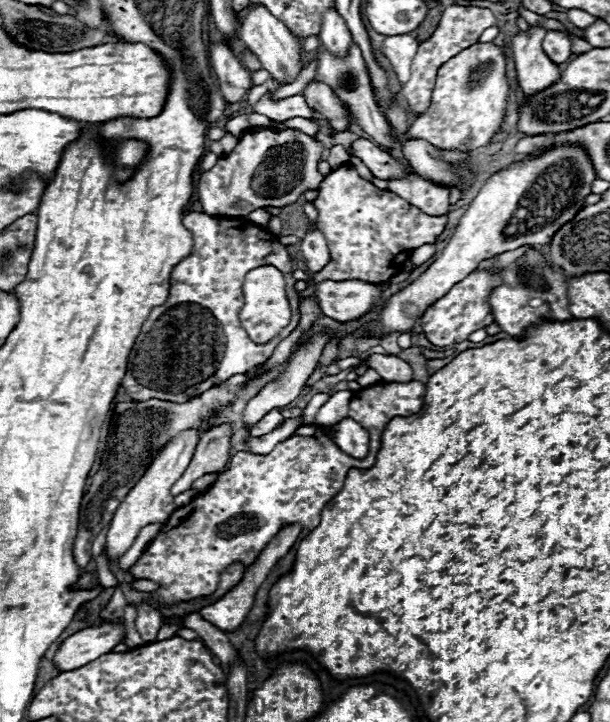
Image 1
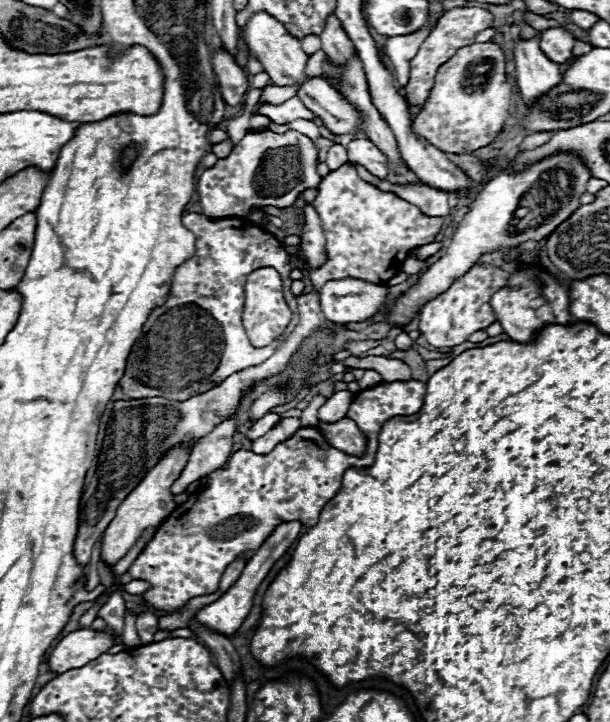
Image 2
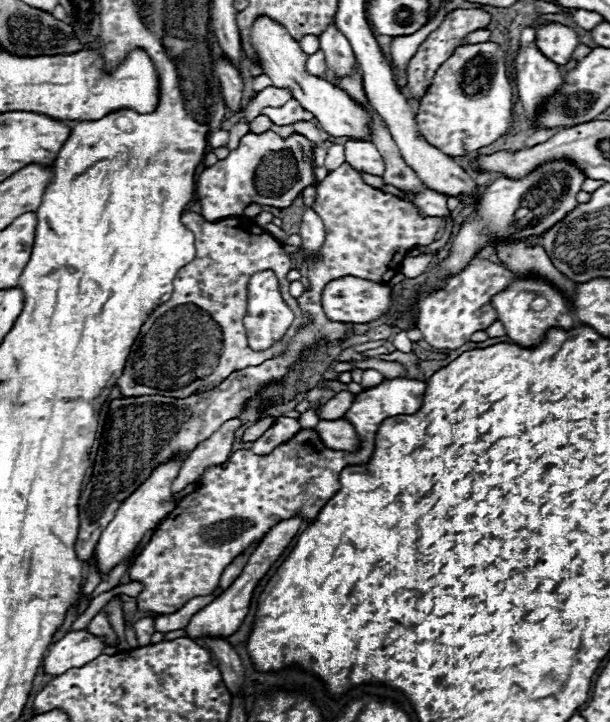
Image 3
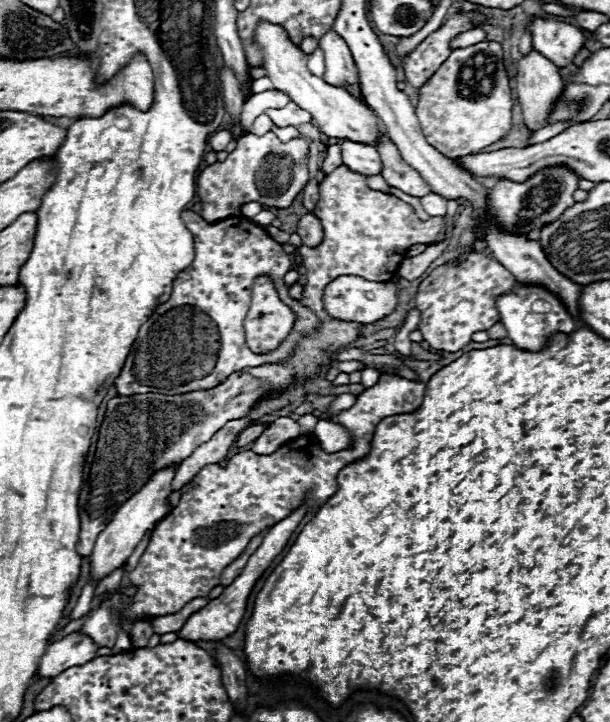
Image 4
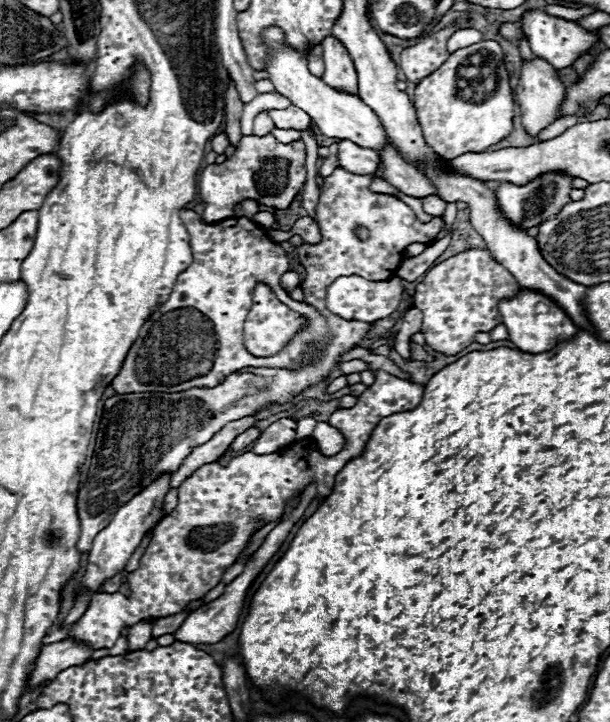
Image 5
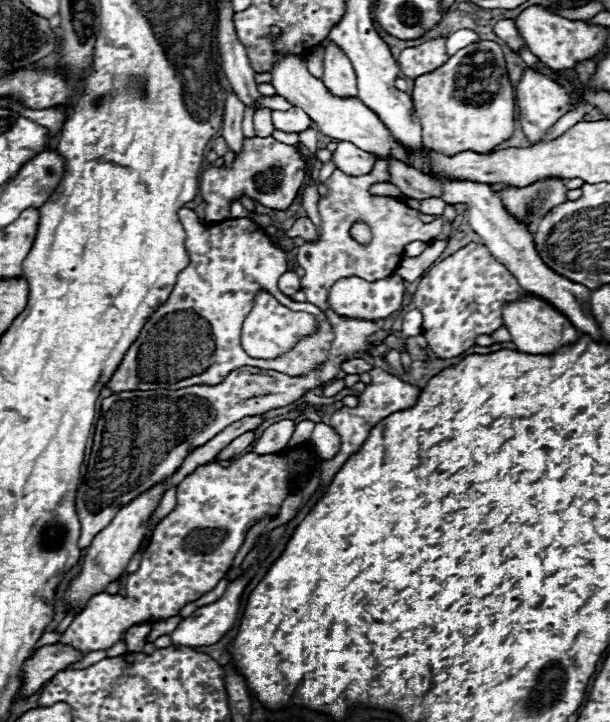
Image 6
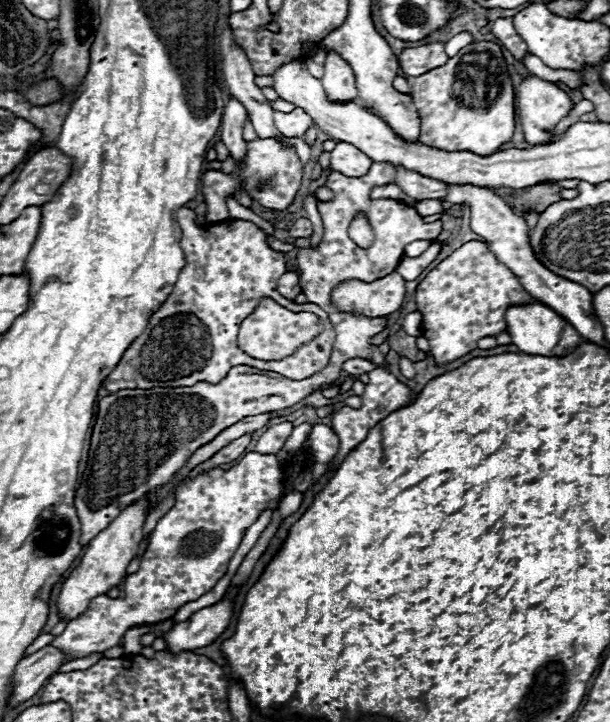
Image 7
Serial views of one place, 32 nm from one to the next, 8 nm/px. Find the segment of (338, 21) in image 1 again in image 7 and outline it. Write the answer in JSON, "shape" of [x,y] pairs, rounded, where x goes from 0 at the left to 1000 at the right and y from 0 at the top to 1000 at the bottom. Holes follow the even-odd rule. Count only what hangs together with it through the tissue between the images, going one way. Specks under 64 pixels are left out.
{"shape":[[[534,72],[531,105],[525,108],[541,139],[584,139],[584,105],[574,89],[554,72]]]}

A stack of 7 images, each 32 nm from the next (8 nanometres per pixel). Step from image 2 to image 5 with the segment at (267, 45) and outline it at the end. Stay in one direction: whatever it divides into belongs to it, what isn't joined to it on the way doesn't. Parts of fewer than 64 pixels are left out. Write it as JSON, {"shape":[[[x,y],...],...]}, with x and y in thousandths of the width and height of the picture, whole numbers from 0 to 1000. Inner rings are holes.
{"shape":[[[439,36],[430,42],[426,47],[430,58],[439,61],[443,69],[443,83],[439,83],[439,102],[443,111],[452,122],[452,127],[466,130],[482,147],[495,150],[498,155],[508,158],[515,175],[538,191],[557,191],[557,194],[574,194],[587,202],[597,205],[613,205],[623,208],[626,202],[633,202],[639,197],[639,191],[633,188],[633,180],[626,177],[620,161],[580,130],[567,130],[567,127],[554,127],[548,122],[541,122],[538,116],[531,116],[528,108],[511,105],[502,94],[502,75],[489,72],[482,66],[475,66],[472,61],[466,61],[466,44],[456,36]]]}

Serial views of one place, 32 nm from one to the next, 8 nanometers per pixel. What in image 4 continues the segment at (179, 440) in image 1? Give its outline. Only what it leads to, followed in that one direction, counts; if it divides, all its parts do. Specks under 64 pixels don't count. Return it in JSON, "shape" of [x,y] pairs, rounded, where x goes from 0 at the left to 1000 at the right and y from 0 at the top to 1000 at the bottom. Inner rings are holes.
{"shape":[[[275,645],[275,648],[252,654],[252,659],[213,693],[207,693],[207,698],[200,698],[193,704],[193,709],[187,709],[187,717],[180,720],[180,726],[161,740],[154,762],[148,767],[148,787],[161,803],[174,801],[184,789],[203,784],[207,773],[213,773],[213,767],[220,765],[226,751],[236,745],[236,740],[243,734],[252,734],[256,726],[279,709],[275,687],[282,681],[279,670],[285,665],[285,657],[289,657],[285,645]]]}

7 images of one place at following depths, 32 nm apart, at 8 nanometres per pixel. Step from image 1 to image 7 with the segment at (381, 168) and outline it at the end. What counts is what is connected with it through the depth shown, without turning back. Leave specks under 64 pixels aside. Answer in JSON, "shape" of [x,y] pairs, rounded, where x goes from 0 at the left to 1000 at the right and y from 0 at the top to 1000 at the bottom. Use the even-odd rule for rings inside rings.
{"shape":[[[554,197],[541,211],[541,230],[567,244],[597,244],[607,235],[610,222],[593,208],[580,205],[580,199]]]}

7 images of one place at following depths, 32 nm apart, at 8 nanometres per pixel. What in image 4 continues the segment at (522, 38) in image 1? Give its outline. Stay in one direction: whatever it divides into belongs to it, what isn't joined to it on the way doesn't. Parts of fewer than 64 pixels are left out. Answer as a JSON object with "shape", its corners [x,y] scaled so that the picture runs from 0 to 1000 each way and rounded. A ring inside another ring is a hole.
{"shape":[[[869,66],[866,75],[852,78],[849,102],[846,102],[846,136],[856,147],[859,172],[872,183],[895,175],[895,163],[902,158],[902,150],[905,150],[908,139],[921,130],[921,122],[925,122],[925,114],[921,114],[921,105],[915,100],[915,91],[908,91],[902,83],[895,83],[885,72],[875,72],[875,66]]]}

